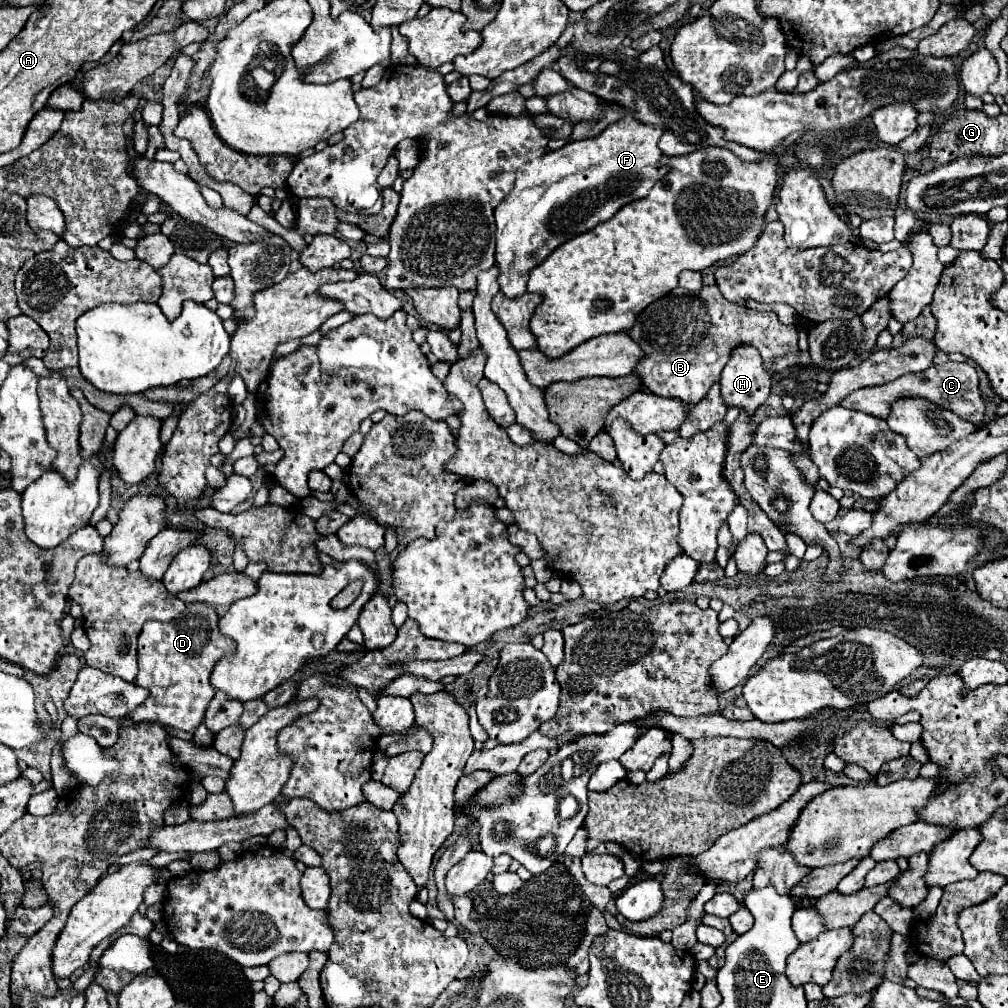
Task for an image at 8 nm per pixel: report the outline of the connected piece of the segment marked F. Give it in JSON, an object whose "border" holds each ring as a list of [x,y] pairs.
{"border":[[[622,117],[620,121],[608,125],[598,137],[566,143],[558,151],[548,151],[542,159],[528,161],[520,167],[516,183],[508,197],[496,207],[496,267],[500,269],[498,285],[504,297],[516,299],[526,293],[526,281],[532,267],[542,263],[556,247],[568,239],[594,229],[596,225],[608,221],[620,207],[642,199],[648,195],[652,185],[668,173],[666,165],[660,165],[658,159],[662,151],[658,149],[660,127],[644,125],[636,119]]]}

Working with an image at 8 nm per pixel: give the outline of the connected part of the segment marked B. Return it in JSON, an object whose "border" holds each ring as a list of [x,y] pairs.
{"border":[[[704,285],[702,291],[698,293],[688,293],[682,287],[676,287],[674,291],[670,291],[668,295],[660,297],[654,301],[654,305],[660,305],[660,309],[646,309],[642,311],[632,329],[628,331],[628,335],[642,347],[644,351],[644,359],[640,359],[634,367],[634,373],[642,377],[642,383],[654,393],[654,395],[662,395],[662,397],[680,397],[686,403],[698,403],[712,387],[712,383],[720,381],[722,369],[730,359],[730,353],[734,351],[734,347],[740,345],[752,345],[758,349],[760,357],[762,357],[762,365],[764,369],[774,377],[778,375],[776,371],[772,371],[774,367],[774,359],[776,357],[784,357],[784,355],[798,355],[798,329],[796,325],[782,325],[776,317],[774,311],[754,311],[748,309],[744,305],[736,305],[736,303],[728,303],[728,299],[724,299],[724,295],[720,295],[720,289],[714,285]]]}

